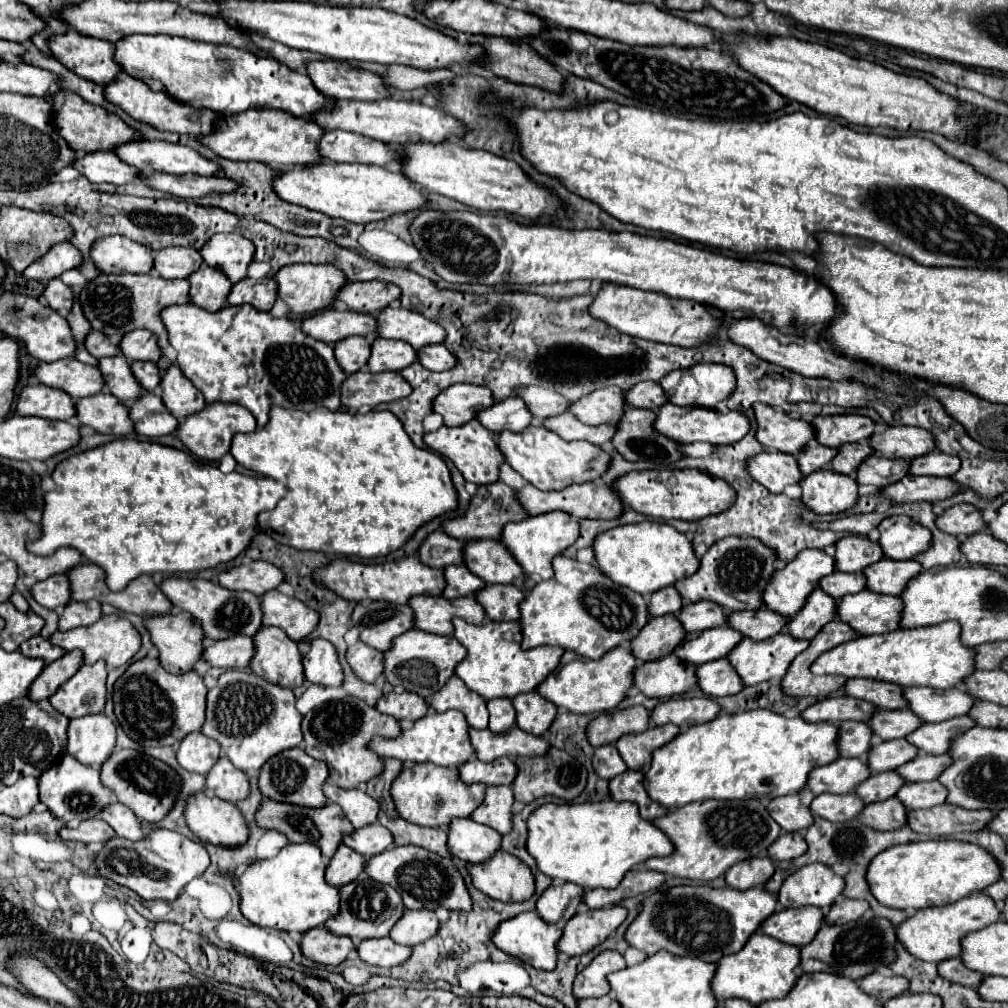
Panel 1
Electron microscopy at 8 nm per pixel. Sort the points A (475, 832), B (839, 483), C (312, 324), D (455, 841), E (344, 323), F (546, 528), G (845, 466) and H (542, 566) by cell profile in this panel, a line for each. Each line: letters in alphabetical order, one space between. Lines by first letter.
A D
B
C E
F H
G

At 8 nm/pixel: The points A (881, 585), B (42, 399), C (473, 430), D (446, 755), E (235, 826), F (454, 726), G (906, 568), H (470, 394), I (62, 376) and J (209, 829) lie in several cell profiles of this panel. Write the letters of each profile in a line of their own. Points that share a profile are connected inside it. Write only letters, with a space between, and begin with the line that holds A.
A G
B
C
D F
E J
H
I

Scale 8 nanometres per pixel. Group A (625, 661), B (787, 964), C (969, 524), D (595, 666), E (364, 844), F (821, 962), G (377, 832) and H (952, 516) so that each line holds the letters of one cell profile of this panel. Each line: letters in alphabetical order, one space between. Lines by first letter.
A D
B
C H
E G
F

